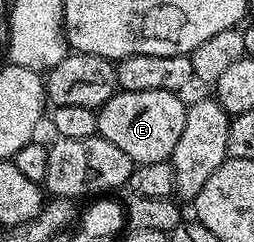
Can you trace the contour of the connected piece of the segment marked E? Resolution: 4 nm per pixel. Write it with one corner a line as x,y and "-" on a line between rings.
124,91
114,92
113,96
107,99
107,103
97,110
97,132
103,139
107,139
107,143
115,143
115,147
119,147
119,151
123,151
123,155
127,155
138,165
143,163
159,163
172,158
175,151
175,143
179,143
179,135
183,135
183,123
185,122
185,111
187,108
186,102
181,102
182,98
171,91

